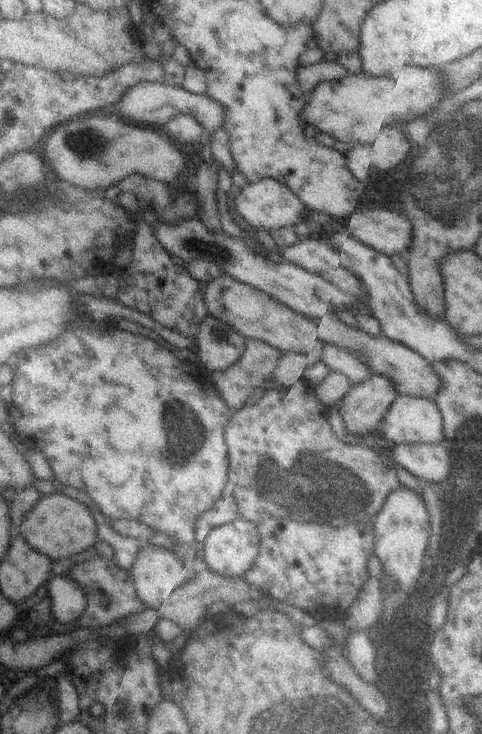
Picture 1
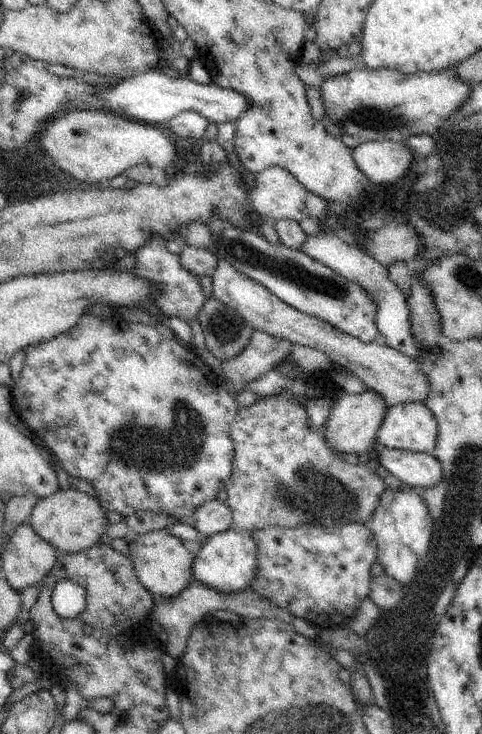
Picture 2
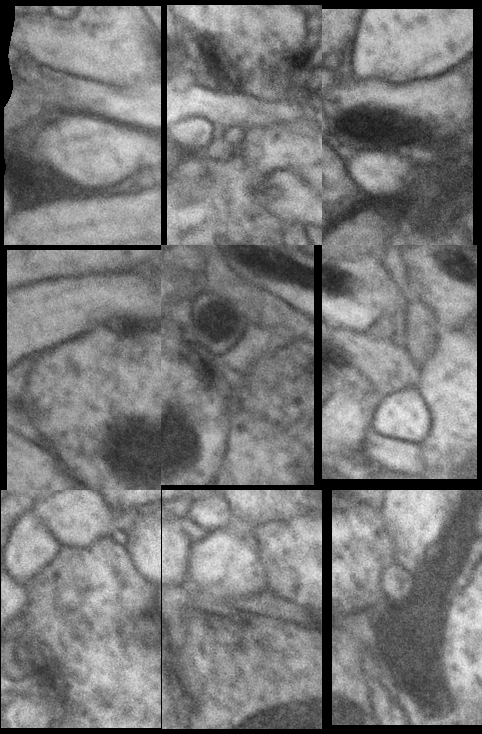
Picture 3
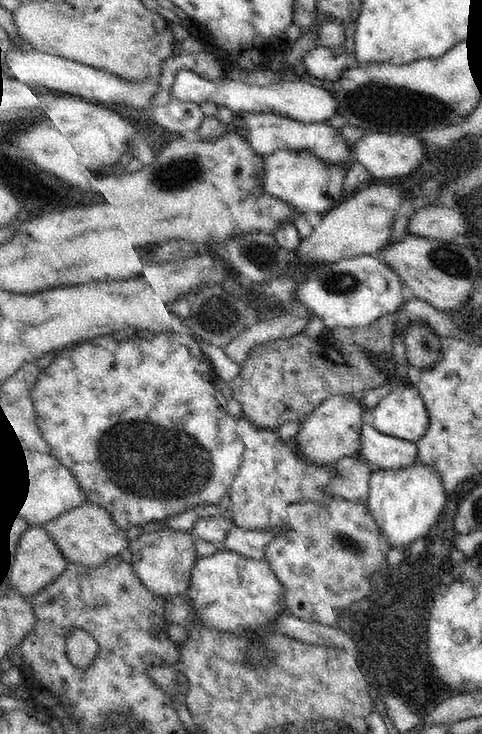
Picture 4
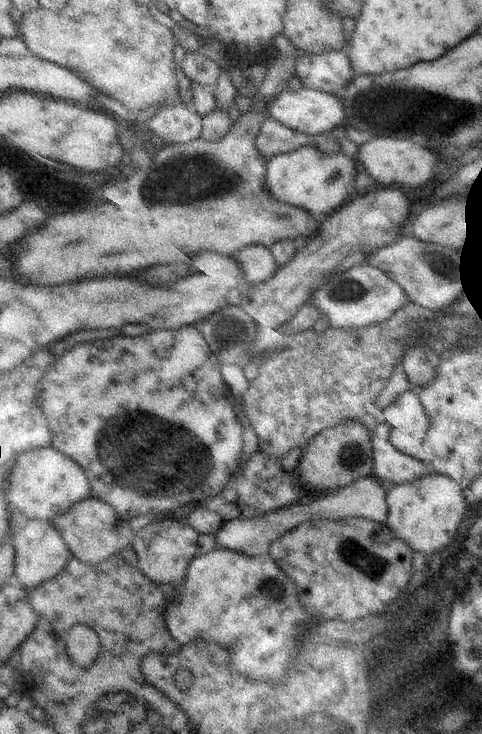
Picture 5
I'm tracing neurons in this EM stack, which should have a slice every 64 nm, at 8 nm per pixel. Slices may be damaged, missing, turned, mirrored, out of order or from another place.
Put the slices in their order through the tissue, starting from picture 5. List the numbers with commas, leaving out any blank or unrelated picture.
5, 4, 3, 2, 1

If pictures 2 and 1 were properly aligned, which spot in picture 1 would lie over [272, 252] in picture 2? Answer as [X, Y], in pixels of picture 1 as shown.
[268, 261]

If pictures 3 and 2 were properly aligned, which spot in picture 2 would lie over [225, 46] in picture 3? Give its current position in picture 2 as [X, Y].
[219, 42]

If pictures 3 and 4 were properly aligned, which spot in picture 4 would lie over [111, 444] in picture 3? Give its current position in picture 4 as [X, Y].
[112, 451]

